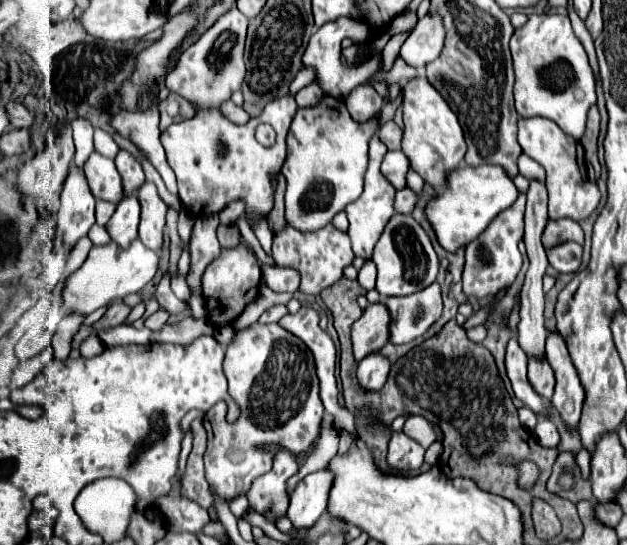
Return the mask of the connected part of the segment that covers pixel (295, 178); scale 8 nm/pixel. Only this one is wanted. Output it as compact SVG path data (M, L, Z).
M325 95L317 105L313 107L303 107L297 109L293 123L289 127L287 133L287 159L283 163L281 173L287 179L287 193L285 193L285 207L287 207L287 221L301 229L301 231L317 231L321 227L325 227L325 223L329 223L333 219L335 213L343 211L347 203L351 203L353 199L357 199L363 191L363 175L367 171L367 149L369 149L369 139L379 131L379 119L381 119L381 111L377 115L373 115L371 119L367 119L365 123L357 123L351 119L345 101Z

